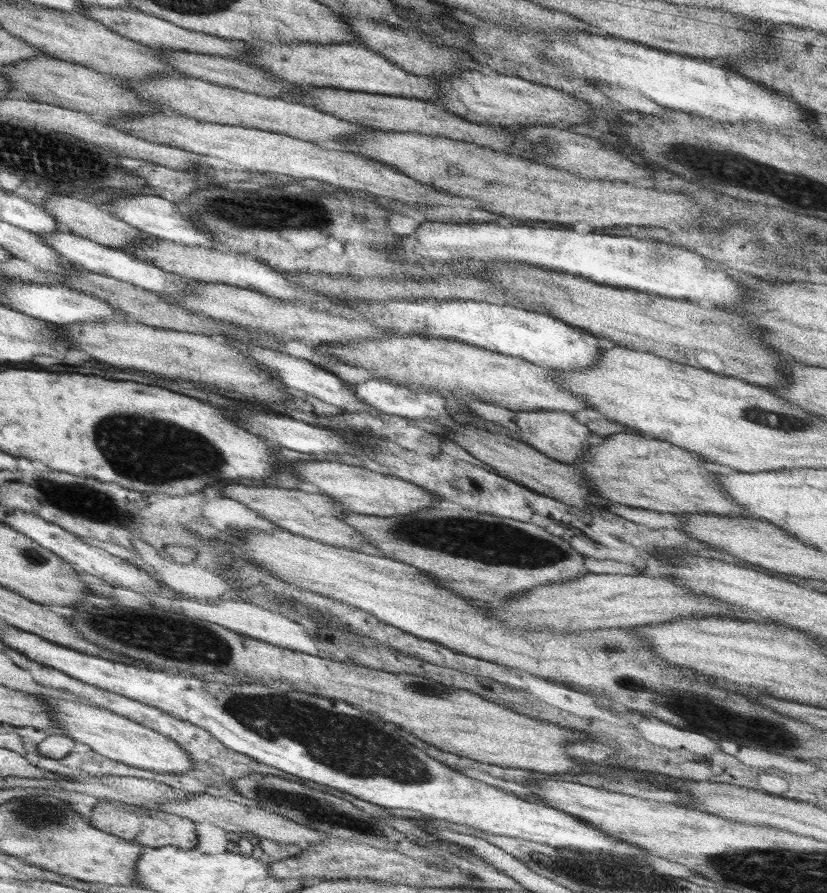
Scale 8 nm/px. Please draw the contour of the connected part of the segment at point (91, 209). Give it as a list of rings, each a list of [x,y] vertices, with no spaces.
[[[50,195],[43,202],[43,209],[48,214],[51,214],[61,226],[67,227],[70,233],[107,247],[123,250],[126,247],[142,244],[144,240],[160,240],[160,238],[154,238],[154,236],[140,231],[135,226],[126,224],[123,220],[112,217],[109,212],[104,212],[98,204],[79,200],[75,197],[70,197],[70,195]]]

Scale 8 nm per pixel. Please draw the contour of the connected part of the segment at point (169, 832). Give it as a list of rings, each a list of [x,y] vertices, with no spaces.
[[[101,802],[95,806],[90,824],[102,832],[113,833],[124,840],[132,840],[148,848],[178,846],[182,849],[192,850],[198,844],[196,822],[189,818],[176,816],[147,806],[124,805],[123,803]]]

